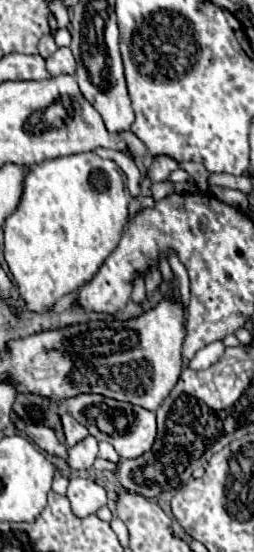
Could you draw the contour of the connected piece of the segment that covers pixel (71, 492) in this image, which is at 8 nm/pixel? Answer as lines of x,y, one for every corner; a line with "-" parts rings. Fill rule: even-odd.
70,478
70,486
66,492
66,498
72,504
72,512
78,518
96,514
98,508
106,506
106,490
92,482
90,478

